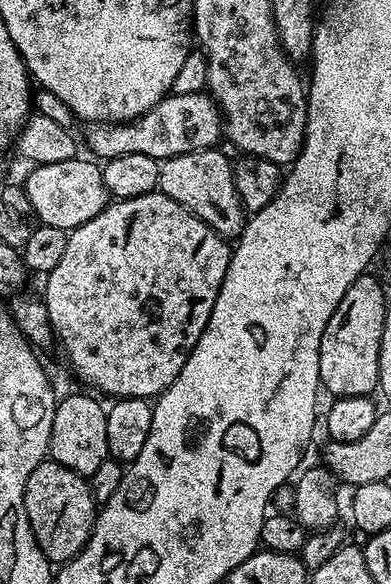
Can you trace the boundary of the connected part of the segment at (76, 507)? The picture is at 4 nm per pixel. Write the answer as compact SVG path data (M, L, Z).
M49 459L42 461L25 484L24 503L34 538L48 561L65 564L86 545L97 517L98 503L91 486L78 473Z

